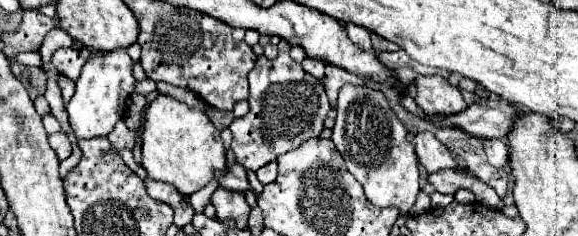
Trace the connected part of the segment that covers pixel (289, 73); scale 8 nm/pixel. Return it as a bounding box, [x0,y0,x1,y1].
[231,39,331,171]

